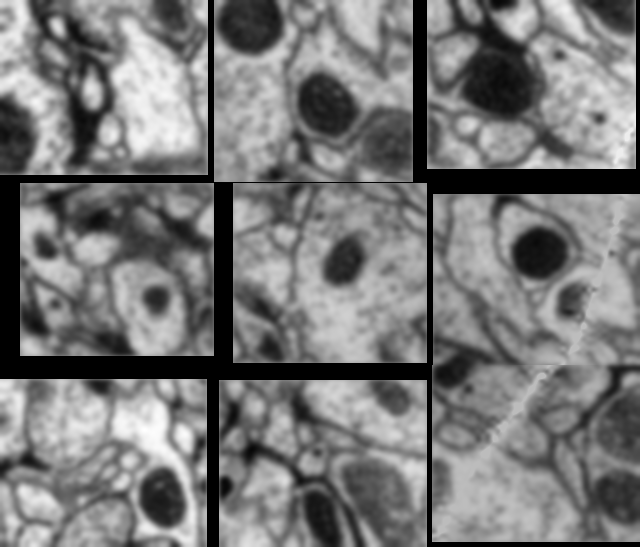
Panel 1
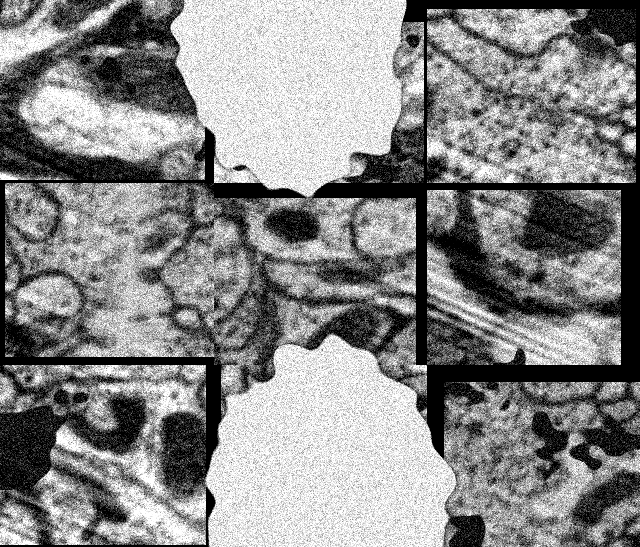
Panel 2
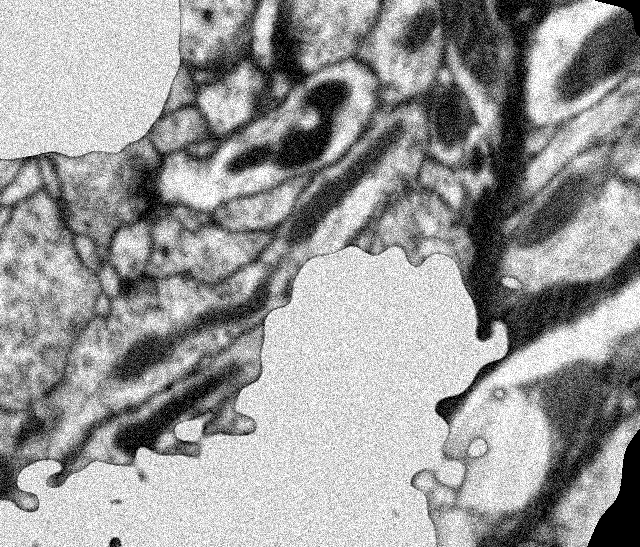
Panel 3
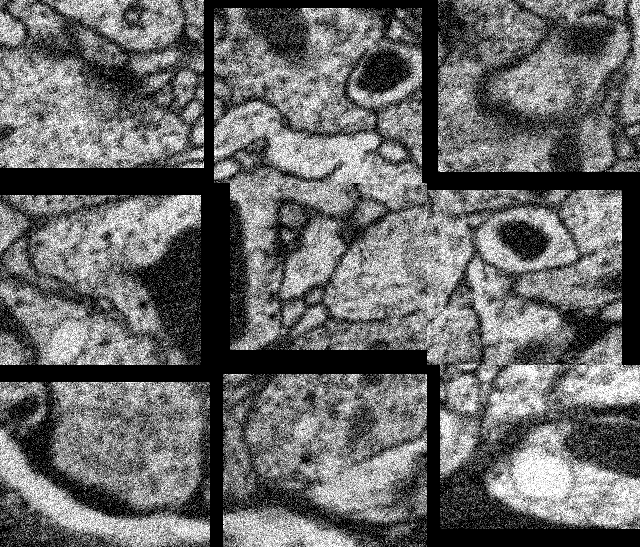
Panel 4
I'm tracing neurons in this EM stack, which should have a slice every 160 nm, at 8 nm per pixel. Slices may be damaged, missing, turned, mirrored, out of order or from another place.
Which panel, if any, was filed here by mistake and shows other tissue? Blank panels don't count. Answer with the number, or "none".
1

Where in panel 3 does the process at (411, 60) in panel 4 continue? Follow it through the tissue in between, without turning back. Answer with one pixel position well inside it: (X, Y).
(322, 117)

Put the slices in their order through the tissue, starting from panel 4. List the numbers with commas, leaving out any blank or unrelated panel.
4, 2, 3

